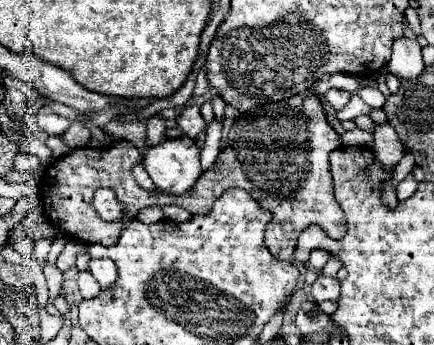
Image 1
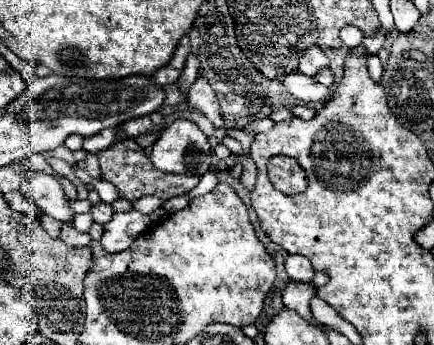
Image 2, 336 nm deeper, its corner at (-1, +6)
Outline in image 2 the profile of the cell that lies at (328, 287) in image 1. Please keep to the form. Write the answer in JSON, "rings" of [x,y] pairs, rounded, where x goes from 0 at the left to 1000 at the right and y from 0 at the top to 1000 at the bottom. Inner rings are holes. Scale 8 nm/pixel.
{"rings":[[[664,742],[659,759],[659,788],[673,812],[691,812],[691,817],[719,817],[719,800],[724,800],[724,783],[714,771],[714,754],[710,748],[696,748],[696,742]]]}

